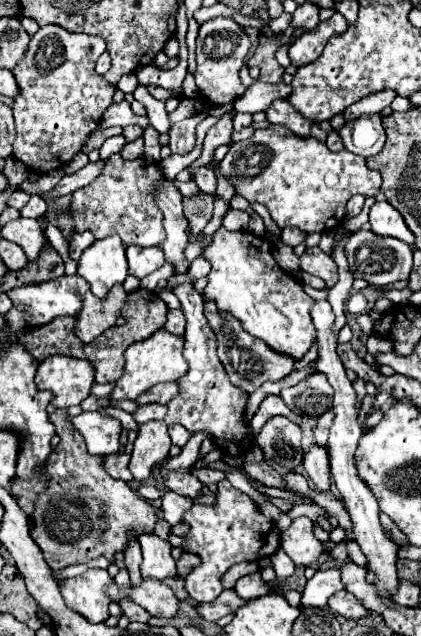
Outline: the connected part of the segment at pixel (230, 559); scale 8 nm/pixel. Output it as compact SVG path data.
M228 479L218 481L216 501L212 505L192 505L184 513L182 523L190 525L190 531L184 535L182 551L200 557L200 565L194 567L184 579L188 597L198 603L214 601L222 593L222 575L232 565L260 561L274 555L280 547L280 529L276 523L268 519L246 493L232 487Z

